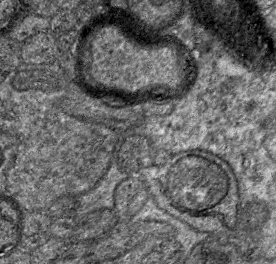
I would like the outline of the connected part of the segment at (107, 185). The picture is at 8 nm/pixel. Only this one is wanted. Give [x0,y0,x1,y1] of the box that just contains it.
[64,152,129,225]

